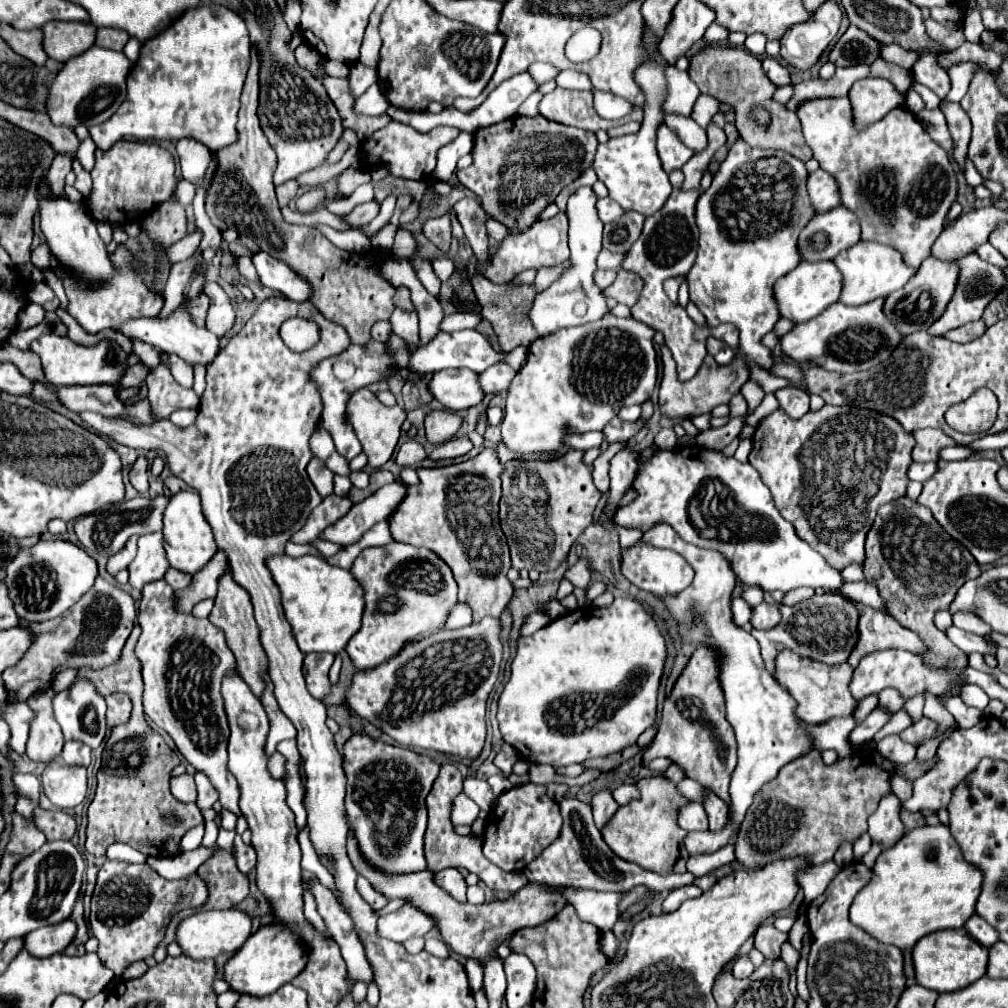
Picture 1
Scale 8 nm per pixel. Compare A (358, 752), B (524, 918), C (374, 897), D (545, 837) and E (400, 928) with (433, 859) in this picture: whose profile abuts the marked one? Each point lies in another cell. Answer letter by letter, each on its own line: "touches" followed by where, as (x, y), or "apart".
A: touches (423, 846)
B: touches (521, 887)
C: apart
D: touches (495, 863)
E: apart

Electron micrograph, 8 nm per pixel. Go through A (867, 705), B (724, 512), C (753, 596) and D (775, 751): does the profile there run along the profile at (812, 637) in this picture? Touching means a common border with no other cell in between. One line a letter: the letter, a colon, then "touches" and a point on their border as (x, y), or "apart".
A: apart
B: touches (846, 597)
C: apart
D: touches (760, 654)

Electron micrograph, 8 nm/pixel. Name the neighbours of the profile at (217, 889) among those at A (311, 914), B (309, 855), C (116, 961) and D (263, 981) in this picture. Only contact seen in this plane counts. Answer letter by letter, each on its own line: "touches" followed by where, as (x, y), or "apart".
A: apart
B: apart
C: touches (206, 887)
D: apart

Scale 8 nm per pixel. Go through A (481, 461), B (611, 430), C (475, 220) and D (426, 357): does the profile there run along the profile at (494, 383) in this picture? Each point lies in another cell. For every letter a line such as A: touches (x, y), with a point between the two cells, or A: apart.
A: apart
B: apart
C: apart
D: touches (500, 362)

